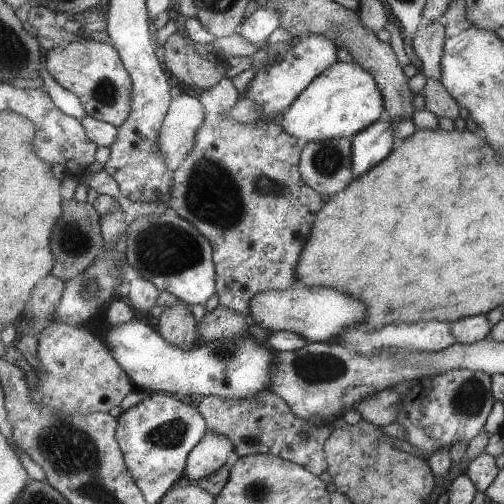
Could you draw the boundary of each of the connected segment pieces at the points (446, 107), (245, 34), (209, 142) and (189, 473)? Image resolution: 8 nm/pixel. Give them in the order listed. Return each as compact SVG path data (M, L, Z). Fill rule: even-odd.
M427 78L424 90L421 92L425 98L425 108L439 118L457 120L461 114L458 100L447 90L442 80Z
M258 6L242 24L240 35L258 48L269 48L271 33L280 26L281 16L273 6Z
M229 77L200 95L206 116L197 132L193 152L183 165L173 170L174 188L171 194L175 192L175 200L171 206L179 212L179 216L191 220L213 245L219 303L223 304L223 308L231 308L250 318L251 300L259 292L285 290L298 282L297 266L307 242L311 240L313 224L325 201L303 180L303 144L295 136L285 132L280 124L241 124L227 116L227 110L231 110L241 97Z
M207 432L201 443L191 451L185 477L193 484L207 478L225 466L230 458L235 458L234 450L235 444L229 438Z

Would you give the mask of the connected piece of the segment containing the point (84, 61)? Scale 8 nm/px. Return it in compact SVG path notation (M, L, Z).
M80 39L69 42L65 47L57 46L45 52L45 68L49 74L81 98L89 117L115 125L127 122L131 114L133 78L121 60L119 50L109 42Z

